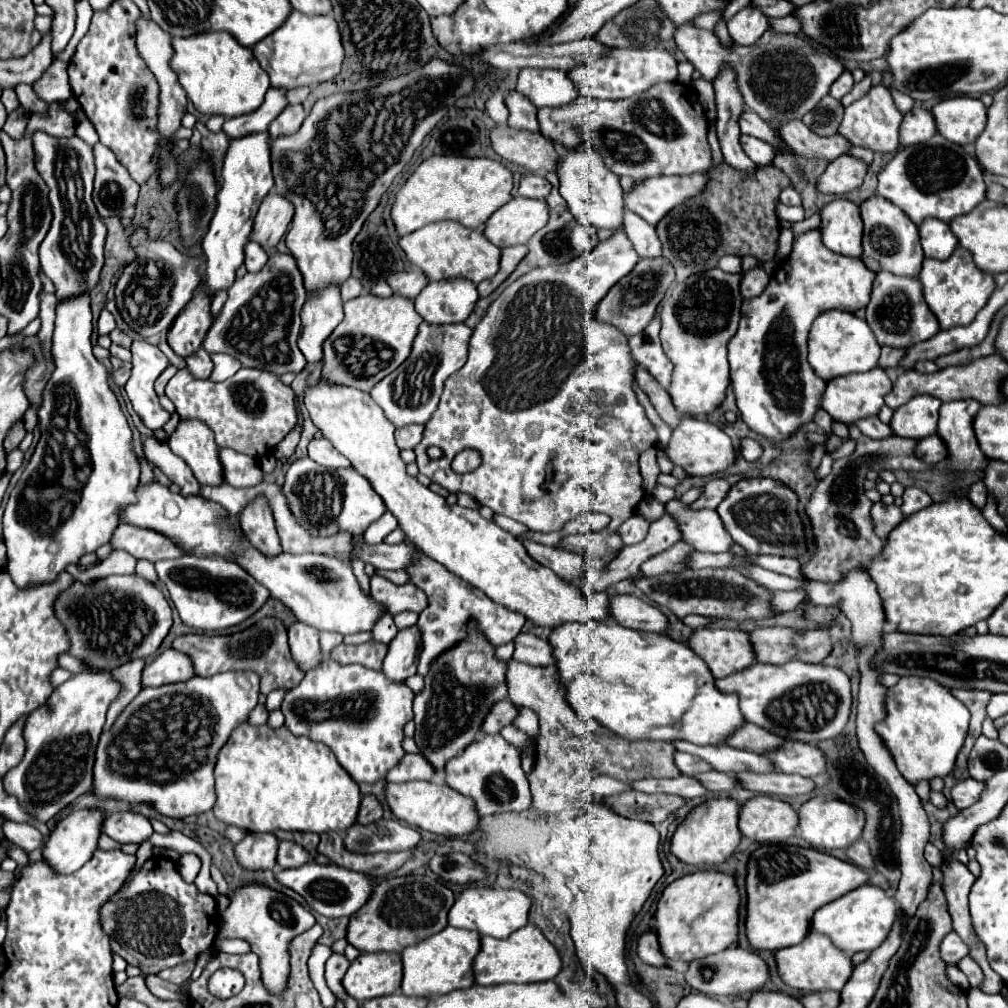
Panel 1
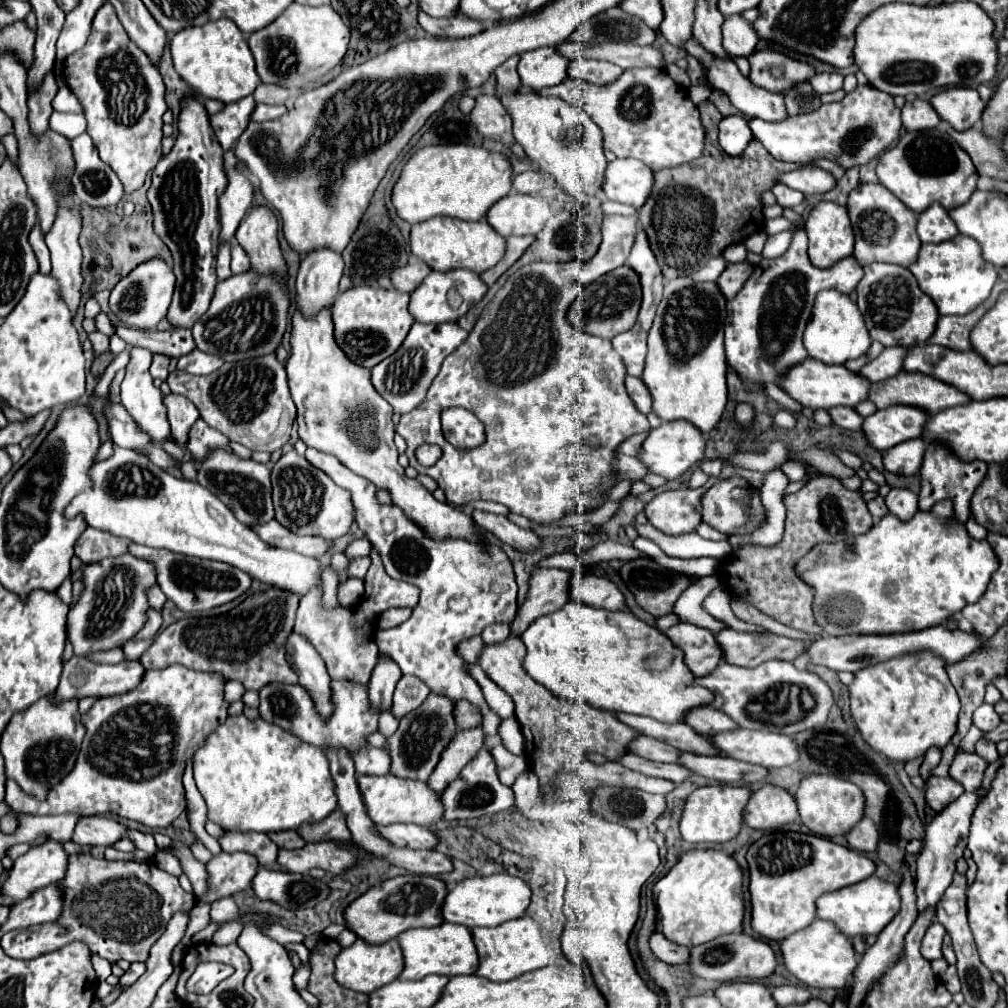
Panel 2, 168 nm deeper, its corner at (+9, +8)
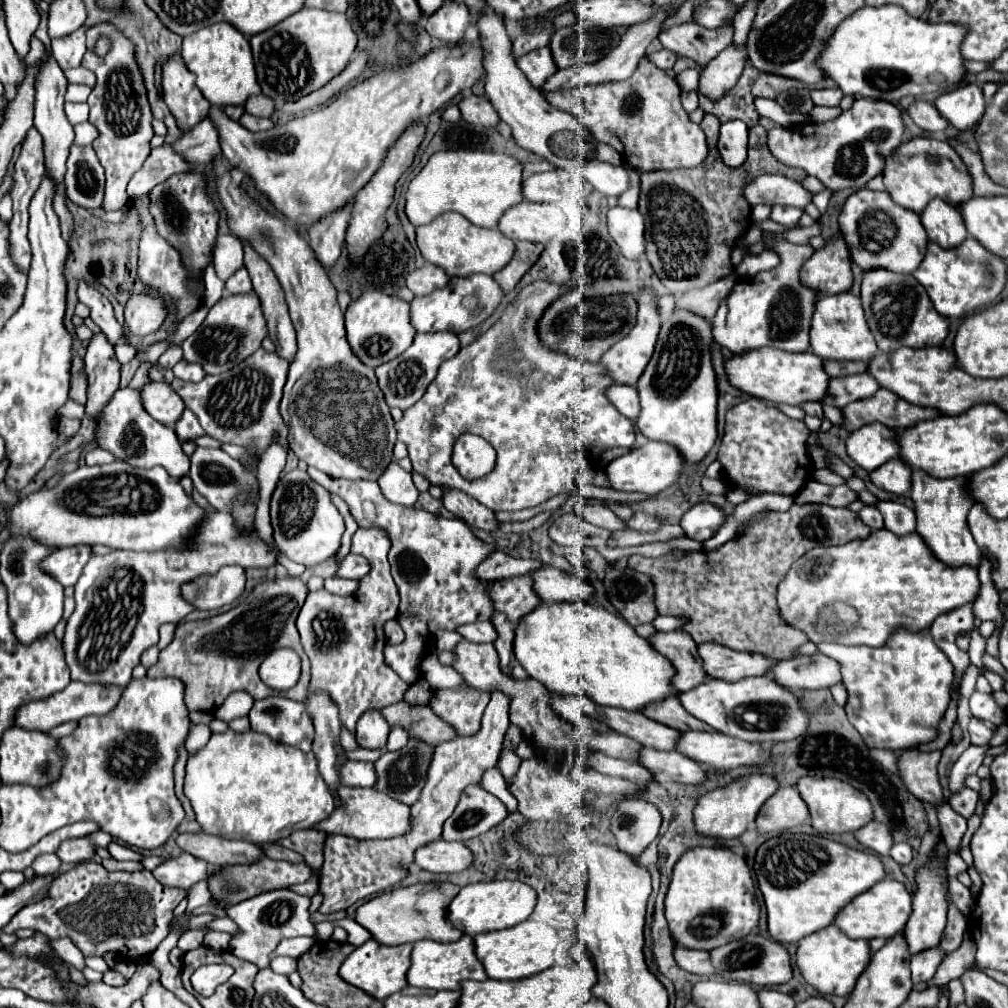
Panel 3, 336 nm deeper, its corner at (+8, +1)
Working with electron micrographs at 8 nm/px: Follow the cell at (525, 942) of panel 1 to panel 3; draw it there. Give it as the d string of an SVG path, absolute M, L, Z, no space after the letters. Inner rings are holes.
M527 919L511 929L479 933L475 937L477 959L483 963L485 973L491 979L499 979L499 981L501 979L523 979L523 977L535 975L535 973L551 967L555 947L557 947L555 929L549 927L547 923L539 923L533 919Z

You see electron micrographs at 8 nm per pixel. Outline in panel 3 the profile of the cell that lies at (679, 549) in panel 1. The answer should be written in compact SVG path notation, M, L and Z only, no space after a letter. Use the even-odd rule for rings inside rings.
M607 501L606 506L624 521L627 521L633 515L633 511L622 503Z

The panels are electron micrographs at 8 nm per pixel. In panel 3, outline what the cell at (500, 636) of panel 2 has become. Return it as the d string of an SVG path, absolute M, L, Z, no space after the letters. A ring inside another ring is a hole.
M477 621L477 623L469 623L469 625L459 625L455 631L459 635L463 635L463 639L473 641L473 643L495 641L495 629L493 629L491 621Z

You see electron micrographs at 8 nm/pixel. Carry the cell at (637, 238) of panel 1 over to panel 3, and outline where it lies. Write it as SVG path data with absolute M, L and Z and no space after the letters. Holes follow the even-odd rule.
M643 289L639 295L639 315L637 315L637 325L631 329L631 333L627 337L623 337L619 343L615 343L601 359L599 363L605 367L605 373L613 379L613 383L621 383L621 385L637 385L643 369L647 367L647 361L653 355L655 343L657 343L657 335L659 335L659 313L657 307L653 303L653 293L651 289Z

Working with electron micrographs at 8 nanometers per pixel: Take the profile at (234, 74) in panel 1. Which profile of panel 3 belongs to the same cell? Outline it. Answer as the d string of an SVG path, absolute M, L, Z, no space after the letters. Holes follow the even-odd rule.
M215 23L187 35L183 39L181 57L187 69L197 75L197 87L201 89L203 97L215 107L243 105L251 95L259 95L249 39L239 33L231 23Z

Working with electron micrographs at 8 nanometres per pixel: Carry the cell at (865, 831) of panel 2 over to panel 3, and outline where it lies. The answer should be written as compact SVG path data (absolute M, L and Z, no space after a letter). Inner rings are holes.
M871 821L867 823L865 827L861 827L859 831L855 831L855 837L857 841L875 851L877 855L887 855L891 845L893 845L893 837L891 837L891 831L887 825L883 825L881 821Z

